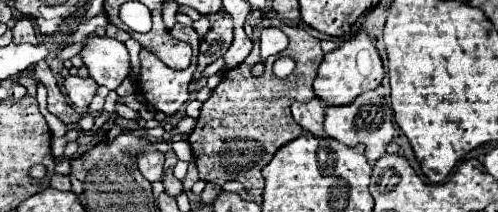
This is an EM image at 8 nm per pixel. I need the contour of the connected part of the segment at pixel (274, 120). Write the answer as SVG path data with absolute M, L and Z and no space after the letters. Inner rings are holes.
M265 16L255 26L251 40L253 40L251 56L247 56L247 60L237 68L227 70L221 76L219 86L211 92L211 98L203 102L197 126L189 136L189 144L193 148L193 158L199 168L199 178L203 182L223 186L229 180L237 180L251 196L261 196L265 188L265 180L261 176L263 166L267 166L267 162L281 146L303 134L303 128L299 128L299 124L295 124L291 116L291 104L295 100L309 102L315 96L313 80L317 76L317 68L325 52L321 50L317 38L309 36L301 28L287 26L277 16L273 18ZM267 26L281 28L289 38L289 46L281 54L269 56L265 62L265 74L261 78L255 78L251 76L251 68L253 64L259 62L259 32ZM283 56L295 60L295 70L287 78L277 78L273 74L273 62Z

